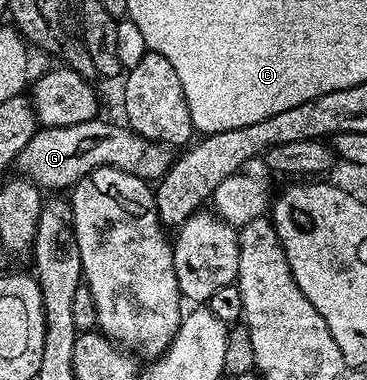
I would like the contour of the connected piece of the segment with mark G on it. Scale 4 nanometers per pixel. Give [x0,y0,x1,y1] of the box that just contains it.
[16,121,176,192]

